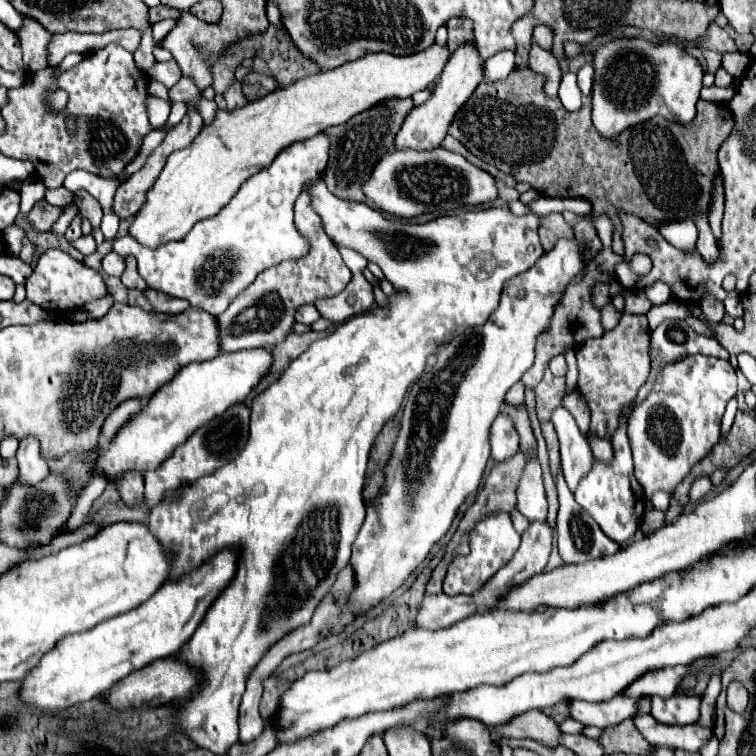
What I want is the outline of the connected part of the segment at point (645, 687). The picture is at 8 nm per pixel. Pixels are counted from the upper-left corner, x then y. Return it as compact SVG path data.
M662 667L662 669L652 669L646 671L642 677L632 681L622 695L638 699L644 695L660 695L668 697L676 693L676 687L680 685L682 677L688 673L688 667Z

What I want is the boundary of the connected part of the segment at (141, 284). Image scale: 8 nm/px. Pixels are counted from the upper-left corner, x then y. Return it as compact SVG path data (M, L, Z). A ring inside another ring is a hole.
M128 259L128 267L126 267L124 275L122 275L122 283L128 289L140 289L140 291L146 291L148 289L146 281L142 281L140 275L138 275L138 271L136 271L136 261L134 259Z

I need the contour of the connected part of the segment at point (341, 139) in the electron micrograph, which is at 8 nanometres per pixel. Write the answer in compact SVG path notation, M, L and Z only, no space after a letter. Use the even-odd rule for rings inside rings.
M396 99L392 103L380 103L380 107L364 111L340 127L326 129L326 133L332 135L332 151L322 179L330 193L336 193L338 197L348 201L362 201L362 203L366 201L364 193L360 191L360 183L368 179L368 173L376 165L376 159L380 159L380 155L394 145L394 137L412 107L414 107L412 99Z

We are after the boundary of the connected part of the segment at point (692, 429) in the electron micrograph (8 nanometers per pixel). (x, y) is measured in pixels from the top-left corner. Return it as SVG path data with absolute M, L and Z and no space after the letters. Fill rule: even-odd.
M692 355L688 361L674 363L662 371L652 395L632 413L628 421L628 437L634 453L634 475L642 485L646 497L652 497L656 491L672 493L678 483L690 473L690 469L704 459L710 449L720 441L720 425L726 403L736 395L736 371L726 359Z

